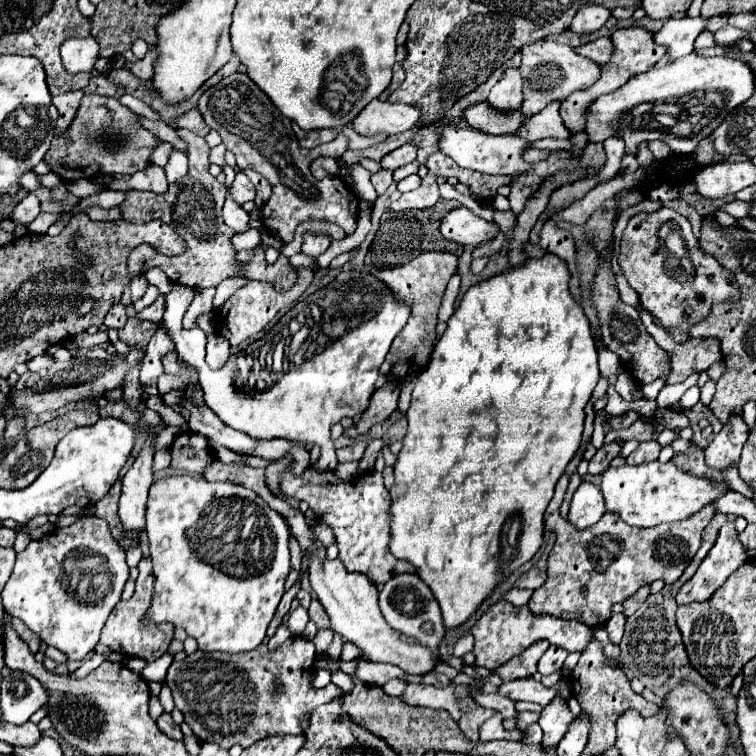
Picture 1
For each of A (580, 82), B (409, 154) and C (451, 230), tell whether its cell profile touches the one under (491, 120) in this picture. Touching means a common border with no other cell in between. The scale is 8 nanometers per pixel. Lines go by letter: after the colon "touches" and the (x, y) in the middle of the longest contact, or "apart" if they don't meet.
A: touches (522, 112)
B: apart
C: apart

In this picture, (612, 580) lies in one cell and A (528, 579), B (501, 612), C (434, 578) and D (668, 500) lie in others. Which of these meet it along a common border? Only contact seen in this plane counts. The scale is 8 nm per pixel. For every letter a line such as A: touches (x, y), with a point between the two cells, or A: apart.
A: touches (544, 581)
B: touches (559, 618)
C: touches (574, 455)
D: touches (657, 524)

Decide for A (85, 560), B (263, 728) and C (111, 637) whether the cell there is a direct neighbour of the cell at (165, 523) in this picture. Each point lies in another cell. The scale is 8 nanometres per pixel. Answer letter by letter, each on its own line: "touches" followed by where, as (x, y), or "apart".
A: apart
B: touches (229, 652)
C: touches (153, 586)

